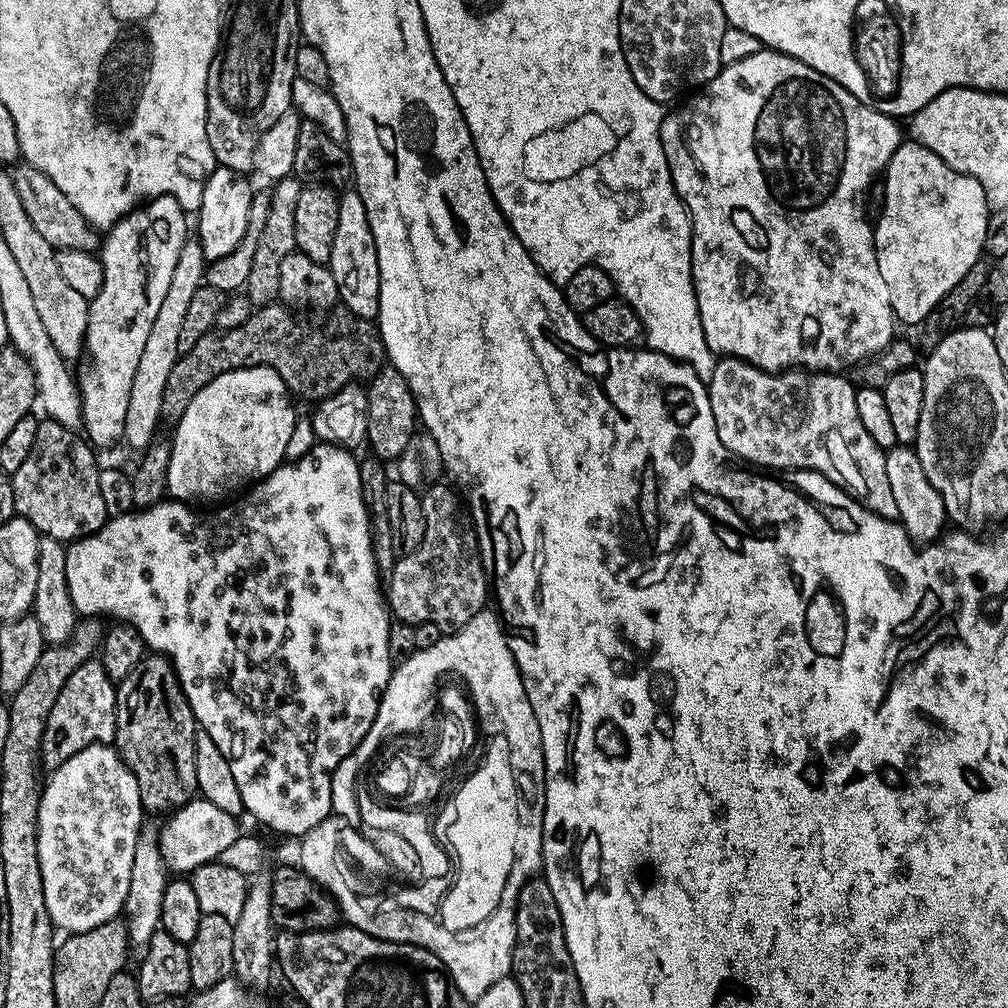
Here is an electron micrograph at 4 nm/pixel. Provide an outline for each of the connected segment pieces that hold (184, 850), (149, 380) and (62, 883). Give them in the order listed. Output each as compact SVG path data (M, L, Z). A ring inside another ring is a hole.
M193 798L171 813L168 825L159 829L160 853L165 865L173 873L191 874L203 864L219 861L220 855L242 834L237 817L218 810L214 802L203 798ZM176 871L176 872L174 872Z
M199 239L185 240L182 250L178 252L174 275L170 278L170 290L166 290L166 298L162 298L162 307L158 309L158 318L154 318L154 326L150 326L150 335L146 338L142 358L138 358L134 386L130 388L130 406L126 406L123 443L137 450L147 448L157 439L156 427L161 427L162 424L160 419L162 396L166 394L166 382L170 379L170 370L174 370L174 362L181 354L178 333L182 330L186 310L194 298L194 290L198 290L204 284L205 267L204 248Z
M98 743L86 746L74 758L66 758L62 766L51 769L49 776L52 777L47 777L43 785L38 808L38 866L42 866L46 910L53 925L65 928L65 933L94 930L124 911L130 870L134 870L134 850L146 820L146 809L140 802L138 782L115 747Z

